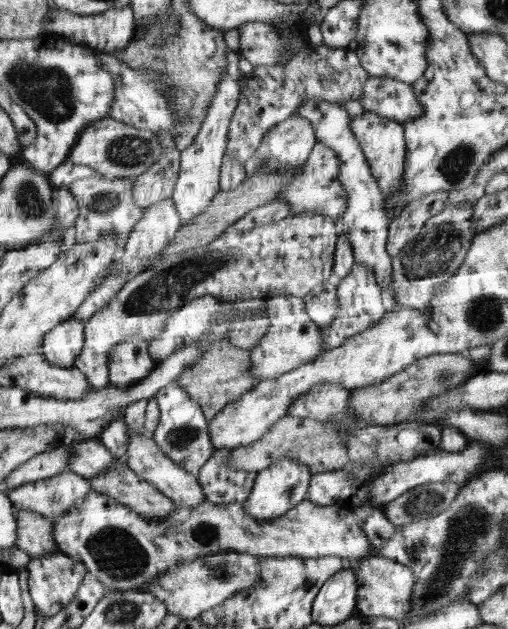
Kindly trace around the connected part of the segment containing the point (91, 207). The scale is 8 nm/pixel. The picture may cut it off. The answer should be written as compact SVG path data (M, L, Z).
M94 174L90 177L85 177L83 179L74 180L73 182L70 182L68 184L67 188L70 192L74 193L74 197L76 200L78 200L79 205L79 216L78 219L76 219L74 230L76 231L76 240L78 243L94 243L95 240L98 240L102 235L107 235L110 233L114 233L119 240L117 240L117 248L118 248L118 255L122 255L124 252L124 247L126 244L126 241L128 240L129 234L132 232L132 229L134 228L134 225L142 218L144 208L141 208L141 206L138 206L135 203L134 197L133 197L133 184L128 181L127 177L125 178L109 178L105 177L104 175Z

